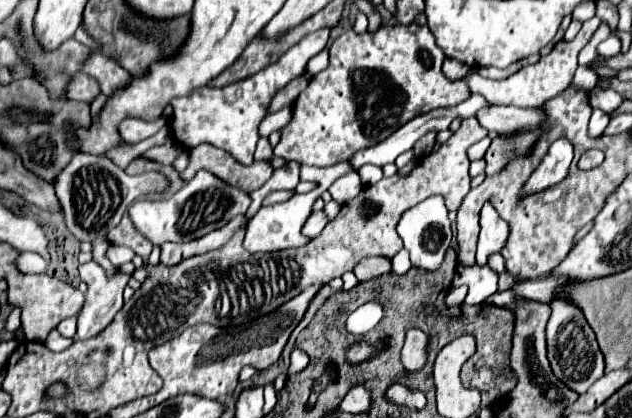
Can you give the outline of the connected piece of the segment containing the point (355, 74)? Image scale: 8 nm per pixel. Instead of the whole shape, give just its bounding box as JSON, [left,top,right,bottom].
[274,25,470,167]

